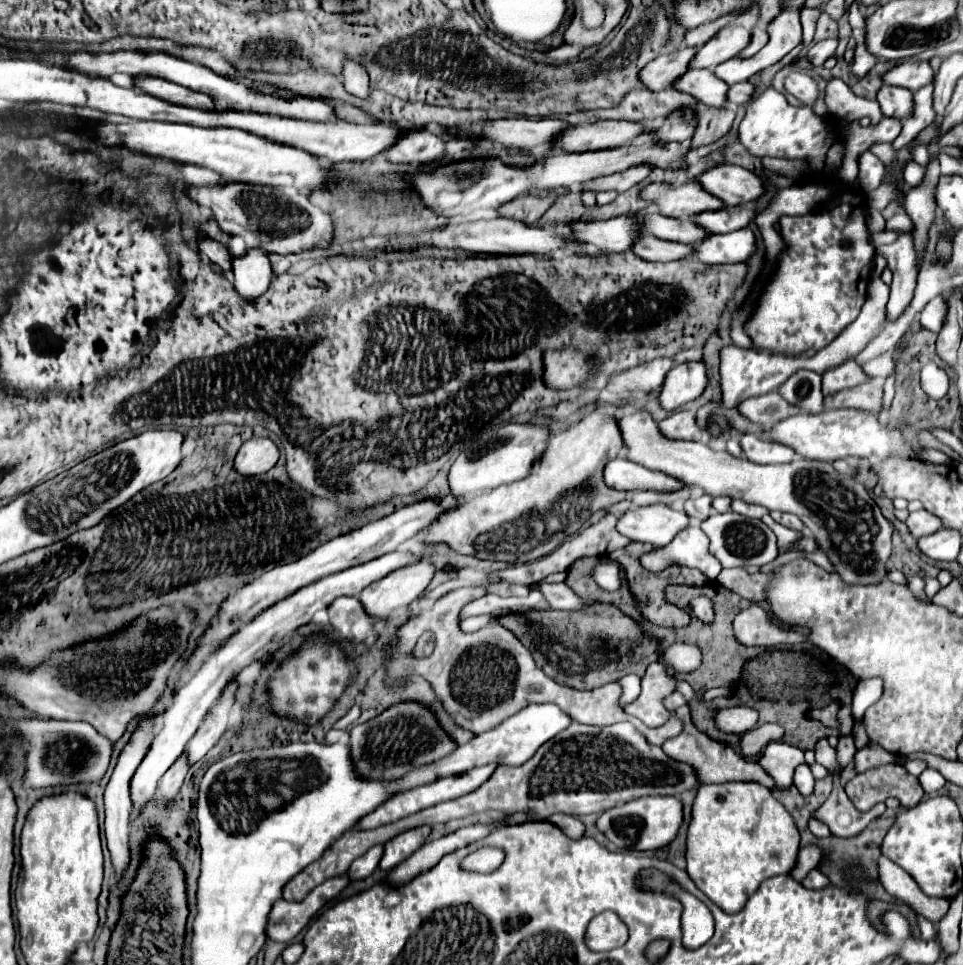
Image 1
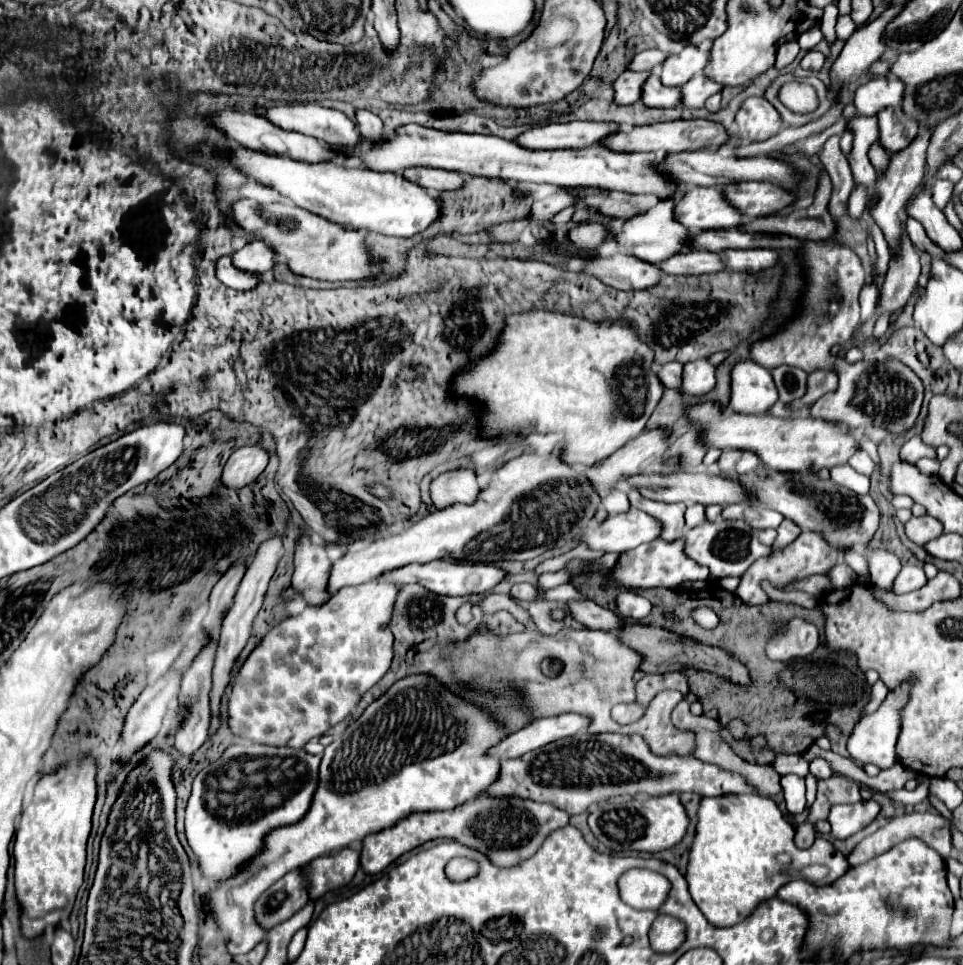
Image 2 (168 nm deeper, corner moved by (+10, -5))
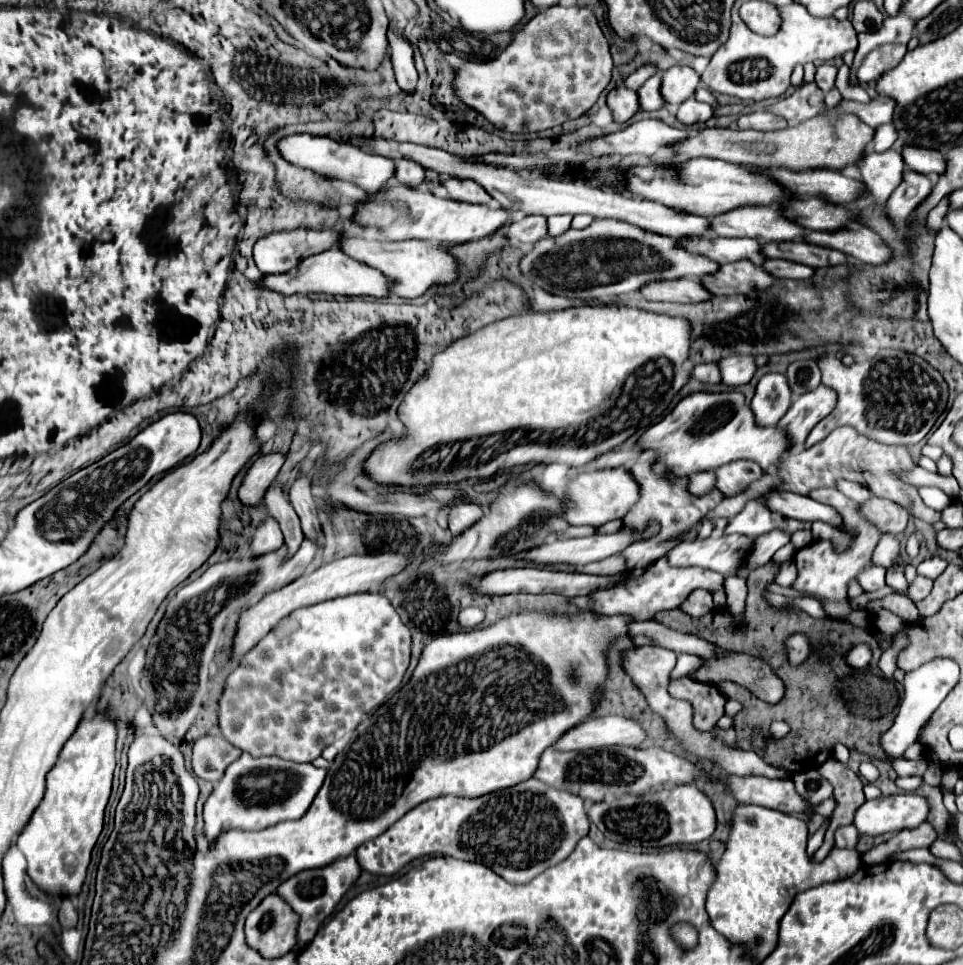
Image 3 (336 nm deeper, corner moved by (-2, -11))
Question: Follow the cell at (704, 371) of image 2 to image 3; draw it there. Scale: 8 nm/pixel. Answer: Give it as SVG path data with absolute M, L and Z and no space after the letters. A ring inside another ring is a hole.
M734 355L734 357L726 357L720 361L720 371L722 371L722 383L724 385L744 385L748 383L754 373L756 373L756 357L742 357L742 355Z

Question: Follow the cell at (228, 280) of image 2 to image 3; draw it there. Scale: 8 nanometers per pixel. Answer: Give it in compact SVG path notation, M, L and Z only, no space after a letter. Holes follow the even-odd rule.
M328 249L318 255L306 257L298 267L282 275L268 275L264 279L266 289L292 295L292 293L328 293L328 295L348 295L348 297L374 297L384 299L390 297L392 281L386 279L378 269L368 267L362 261L348 257L342 249Z

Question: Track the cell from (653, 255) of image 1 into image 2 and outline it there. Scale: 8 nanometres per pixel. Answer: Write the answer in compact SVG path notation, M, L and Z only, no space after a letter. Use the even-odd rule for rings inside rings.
M682 251L682 255L672 255L658 263L658 267L670 275L702 275L726 269L722 259L718 259L718 253L710 251Z

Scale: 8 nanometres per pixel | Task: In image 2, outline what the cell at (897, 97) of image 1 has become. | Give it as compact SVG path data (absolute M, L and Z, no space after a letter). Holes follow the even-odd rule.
M902 109L878 111L878 127L878 141L890 153L904 149L918 133L918 123L914 123L914 119L910 119Z

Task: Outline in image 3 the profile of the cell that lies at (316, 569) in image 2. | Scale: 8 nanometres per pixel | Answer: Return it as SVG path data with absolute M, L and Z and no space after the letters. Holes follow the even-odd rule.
M304 475L294 481L294 485L290 487L290 503L302 521L302 531L306 533L306 537L312 541L322 539L318 509L312 497L312 477Z

